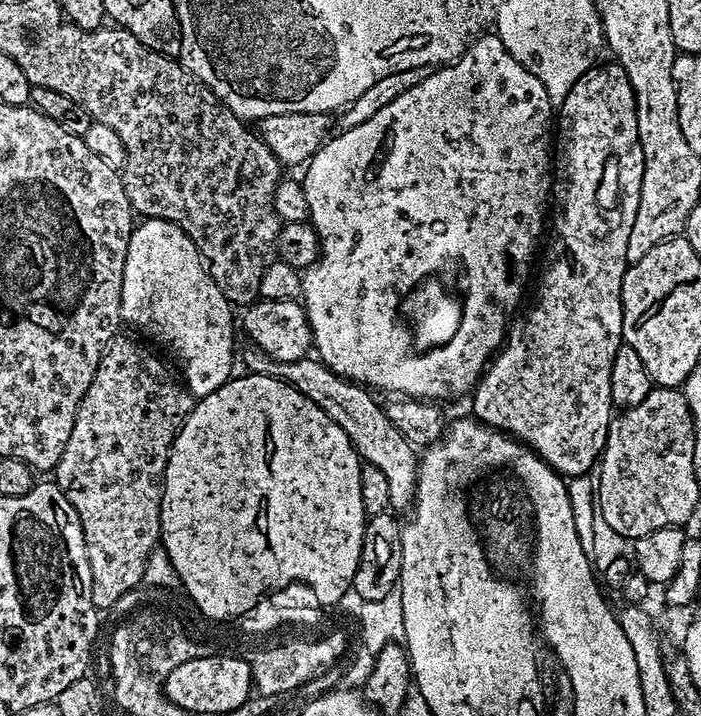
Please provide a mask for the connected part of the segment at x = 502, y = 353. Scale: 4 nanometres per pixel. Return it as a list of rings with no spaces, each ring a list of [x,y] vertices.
[[[611,62],[605,68],[594,66],[578,82],[574,82],[574,90],[566,94],[564,103],[558,108],[558,176],[554,184],[554,196],[560,199],[560,221],[556,224],[556,232],[560,235],[560,249],[556,257],[548,264],[544,272],[544,285],[540,288],[540,305],[528,316],[524,329],[515,336],[507,337],[506,343],[492,358],[485,373],[480,378],[471,393],[471,415],[481,424],[496,429],[497,432],[506,432],[515,436],[522,444],[528,445],[549,464],[555,472],[565,478],[583,476],[591,473],[597,467],[598,461],[604,455],[608,428],[612,425],[614,405],[610,394],[610,370],[614,366],[614,358],[618,354],[620,345],[624,343],[622,334],[622,278],[629,266],[628,243],[630,230],[634,230],[634,218],[638,214],[638,202],[642,194],[642,174],[644,173],[644,155],[638,134],[638,114],[636,113],[636,99],[634,90],[628,81],[626,70],[619,63]]]

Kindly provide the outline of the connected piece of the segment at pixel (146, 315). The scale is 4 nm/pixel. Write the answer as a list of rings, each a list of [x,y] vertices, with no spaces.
[[[144,218],[133,227],[126,246],[126,266],[122,270],[122,302],[120,314],[125,325],[141,328],[153,345],[169,348],[184,367],[183,383],[193,397],[214,394],[234,375],[232,369],[232,312],[233,305],[218,290],[208,274],[208,269],[194,246],[194,242],[177,224],[165,220]]]

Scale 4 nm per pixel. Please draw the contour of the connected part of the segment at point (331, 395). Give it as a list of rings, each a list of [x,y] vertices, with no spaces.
[[[248,346],[245,347],[244,364],[249,373],[258,376],[277,376],[279,380],[285,380],[290,386],[294,386],[314,406],[318,406],[350,438],[350,442],[356,447],[356,453],[360,455],[365,464],[378,466],[382,475],[390,485],[390,505],[393,509],[413,507],[416,498],[416,473],[418,471],[418,452],[407,438],[400,433],[398,426],[390,422],[387,411],[375,400],[373,393],[363,384],[356,384],[353,380],[342,378],[334,374],[319,358],[305,358],[298,362],[286,362],[279,364],[270,359],[262,350]]]

